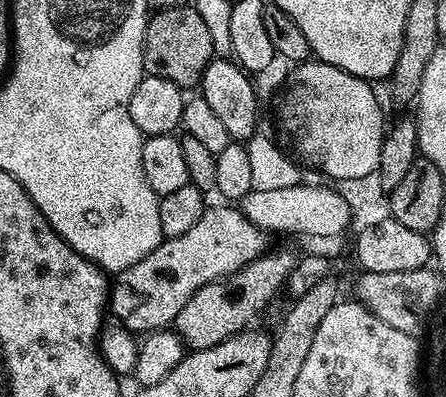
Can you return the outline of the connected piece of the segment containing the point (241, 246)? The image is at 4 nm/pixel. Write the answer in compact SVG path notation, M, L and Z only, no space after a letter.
M230 203L208 207L198 222L184 235L163 240L140 263L116 274L108 305L114 308L113 320L135 335L145 335L173 326L176 315L184 311L184 303L213 281L221 281L240 271L252 259L267 252L268 233L256 227L243 215L241 208Z

